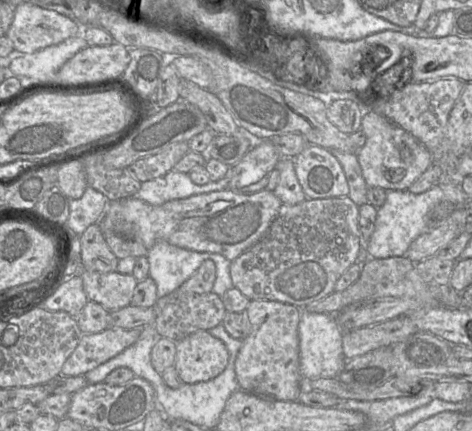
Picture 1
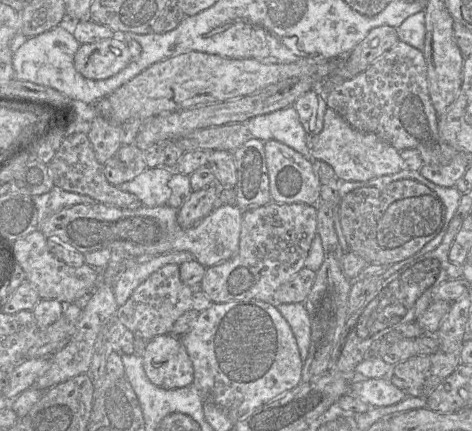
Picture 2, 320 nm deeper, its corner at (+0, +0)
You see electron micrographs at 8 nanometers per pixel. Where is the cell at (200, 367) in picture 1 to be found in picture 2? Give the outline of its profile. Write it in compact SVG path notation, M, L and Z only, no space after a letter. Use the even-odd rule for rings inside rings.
M158 335L146 343L143 368L156 386L173 389L193 382L194 369L182 341L175 335Z

